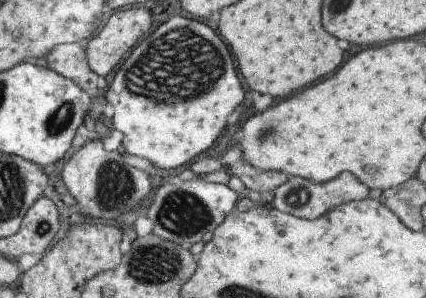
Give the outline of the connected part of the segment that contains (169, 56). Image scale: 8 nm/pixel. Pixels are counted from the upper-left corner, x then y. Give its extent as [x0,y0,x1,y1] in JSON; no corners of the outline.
[104,17,244,169]

